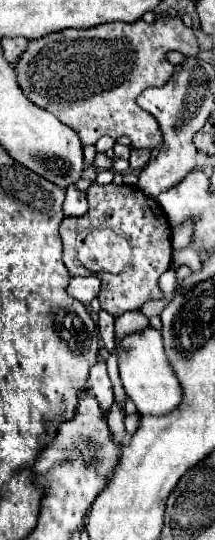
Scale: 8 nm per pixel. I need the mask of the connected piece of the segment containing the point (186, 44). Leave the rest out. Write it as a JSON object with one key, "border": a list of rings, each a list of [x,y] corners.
{"border":[[[164,16],[146,24],[144,20],[136,22],[108,22],[102,26],[94,26],[88,30],[62,30],[48,34],[40,40],[32,40],[28,50],[22,54],[22,60],[16,66],[16,76],[22,92],[40,108],[52,112],[62,124],[72,128],[82,144],[96,144],[102,136],[110,136],[118,140],[120,136],[128,136],[134,148],[154,150],[162,144],[162,132],[152,114],[142,110],[136,104],[140,92],[150,86],[162,86],[170,80],[174,66],[166,60],[166,52],[178,50],[182,54],[198,54],[198,44],[192,28],[184,26],[182,18]]]}

